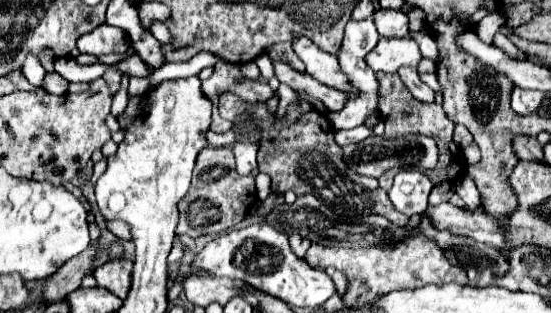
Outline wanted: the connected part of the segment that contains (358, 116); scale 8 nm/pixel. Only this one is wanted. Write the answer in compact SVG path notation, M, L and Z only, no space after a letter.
M367 17L363 21L349 21L347 23L345 37L343 37L343 43L341 43L341 49L339 49L337 57L339 57L341 71L347 75L351 87L355 87L357 93L349 93L349 99L345 101L343 109L327 113L327 119L329 119L329 123L335 129L355 129L359 125L365 125L365 121L377 113L377 105L379 105L379 81L375 77L375 71L365 61L367 53L377 45L377 41L379 41L379 33L375 29L373 17Z

